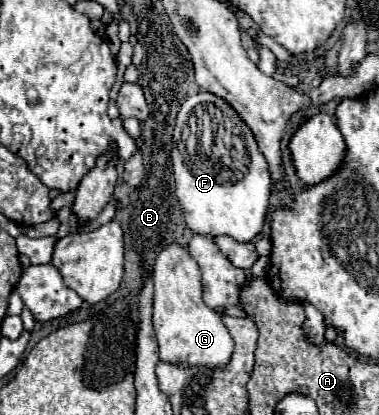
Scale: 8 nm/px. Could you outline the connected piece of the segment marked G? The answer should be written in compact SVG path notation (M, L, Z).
M181 244L163 248L153 266L155 298L153 298L153 328L159 342L159 356L165 362L181 366L209 366L219 368L229 362L233 340L221 322L221 314L207 308L203 302L201 270L197 260Z

